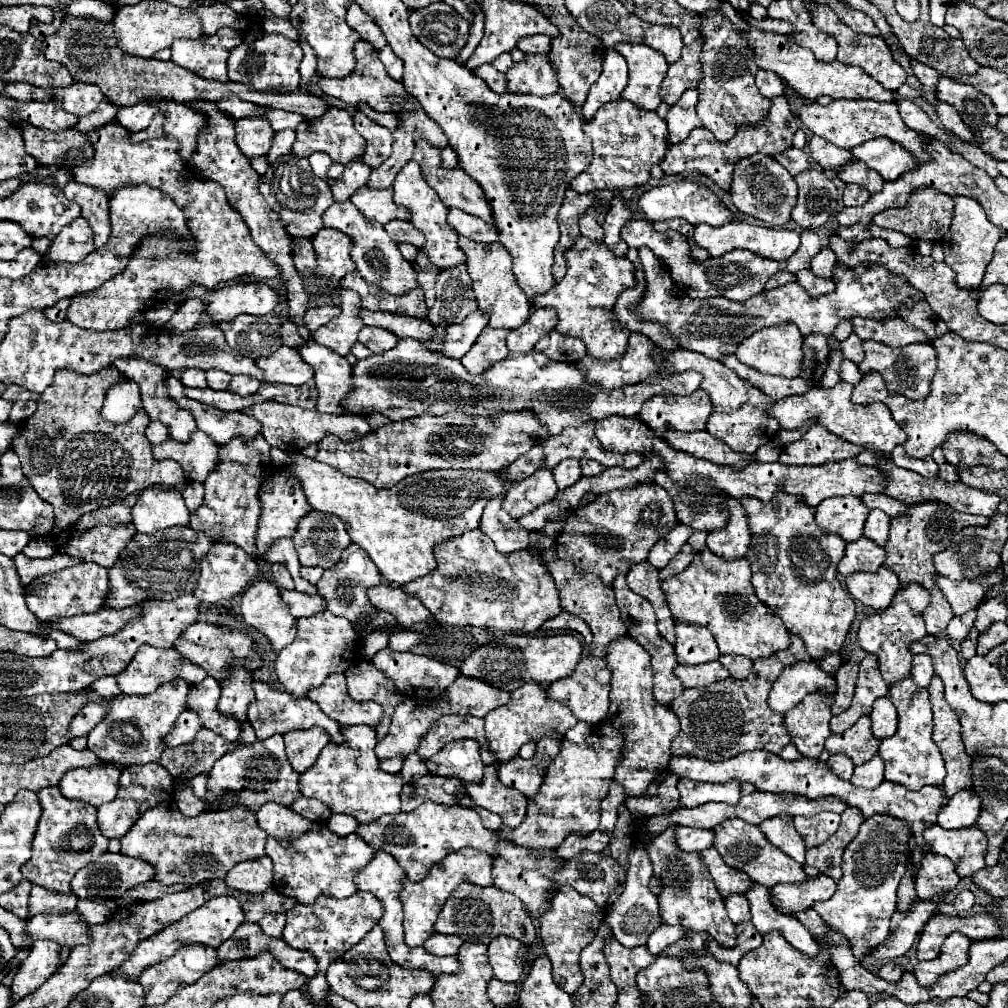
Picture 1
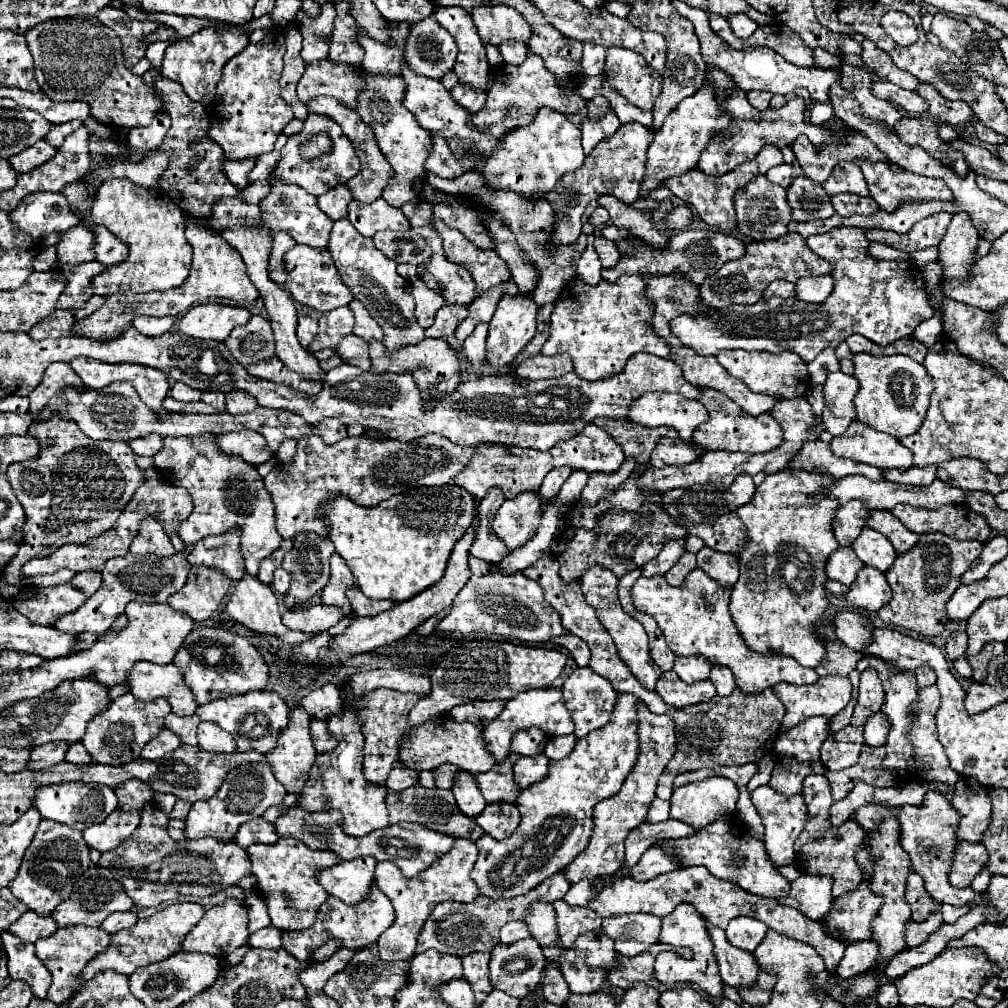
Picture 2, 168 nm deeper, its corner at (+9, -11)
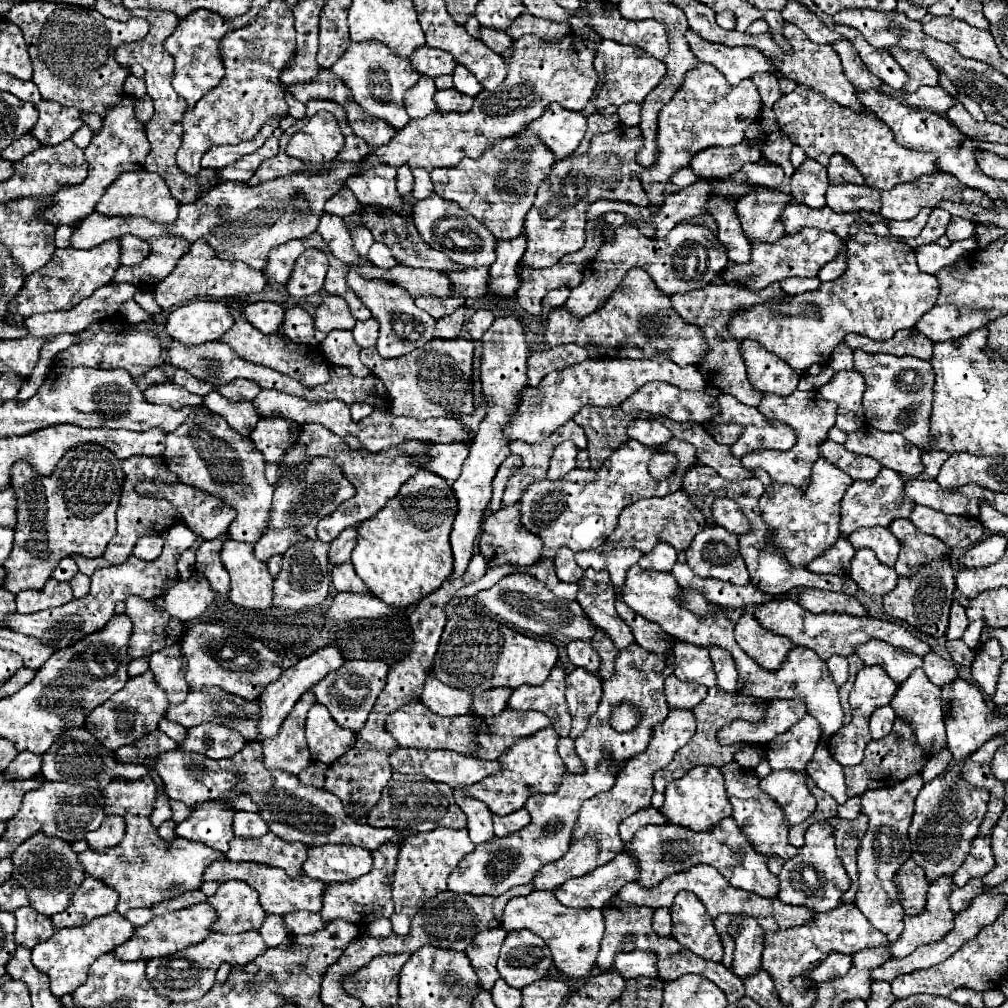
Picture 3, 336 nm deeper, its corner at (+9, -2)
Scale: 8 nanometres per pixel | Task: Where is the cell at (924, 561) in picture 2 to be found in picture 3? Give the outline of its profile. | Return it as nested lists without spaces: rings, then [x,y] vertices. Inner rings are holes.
[[[949,561],[931,563],[931,567],[923,567],[923,571],[919,571],[919,575],[915,575],[911,579],[899,577],[897,587],[883,597],[883,607],[885,607],[887,615],[907,621],[917,631],[927,633],[931,637],[941,637],[947,631],[953,591],[955,591],[955,571],[953,571],[951,563]]]

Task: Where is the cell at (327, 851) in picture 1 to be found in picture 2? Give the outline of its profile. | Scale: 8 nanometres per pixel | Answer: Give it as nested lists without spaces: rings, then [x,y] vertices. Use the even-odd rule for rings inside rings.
[[[281,838],[277,844],[253,844],[247,848],[251,858],[251,872],[259,880],[259,890],[269,908],[271,924],[281,930],[305,930],[317,918],[319,906],[327,902],[329,894],[319,886],[319,872],[339,864],[341,858],[329,850],[313,850],[295,838]]]

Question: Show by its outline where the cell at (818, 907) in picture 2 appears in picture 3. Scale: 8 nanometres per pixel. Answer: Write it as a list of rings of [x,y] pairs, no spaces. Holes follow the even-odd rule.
[[[817,821],[809,825],[805,833],[805,845],[797,851],[797,855],[789,861],[785,861],[781,873],[779,873],[779,893],[777,897],[787,905],[803,905],[811,911],[831,911],[841,905],[841,897],[851,885],[851,879],[847,871],[843,871],[843,865],[839,863],[839,857],[835,853],[835,829],[827,821]]]

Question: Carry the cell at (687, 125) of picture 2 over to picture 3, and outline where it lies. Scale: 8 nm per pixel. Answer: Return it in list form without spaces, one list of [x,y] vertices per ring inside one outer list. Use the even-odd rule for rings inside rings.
[[[697,63],[695,67],[691,67],[685,73],[685,79],[677,93],[659,111],[657,163],[651,165],[651,169],[641,171],[641,183],[649,197],[649,205],[655,207],[651,211],[657,211],[657,207],[663,205],[665,185],[661,183],[667,183],[669,177],[681,167],[687,167],[695,153],[709,147],[731,147],[741,143],[745,129],[759,117],[759,111],[761,97],[751,79],[745,79],[739,85],[729,85],[727,79],[723,79],[723,73],[709,63]]]

